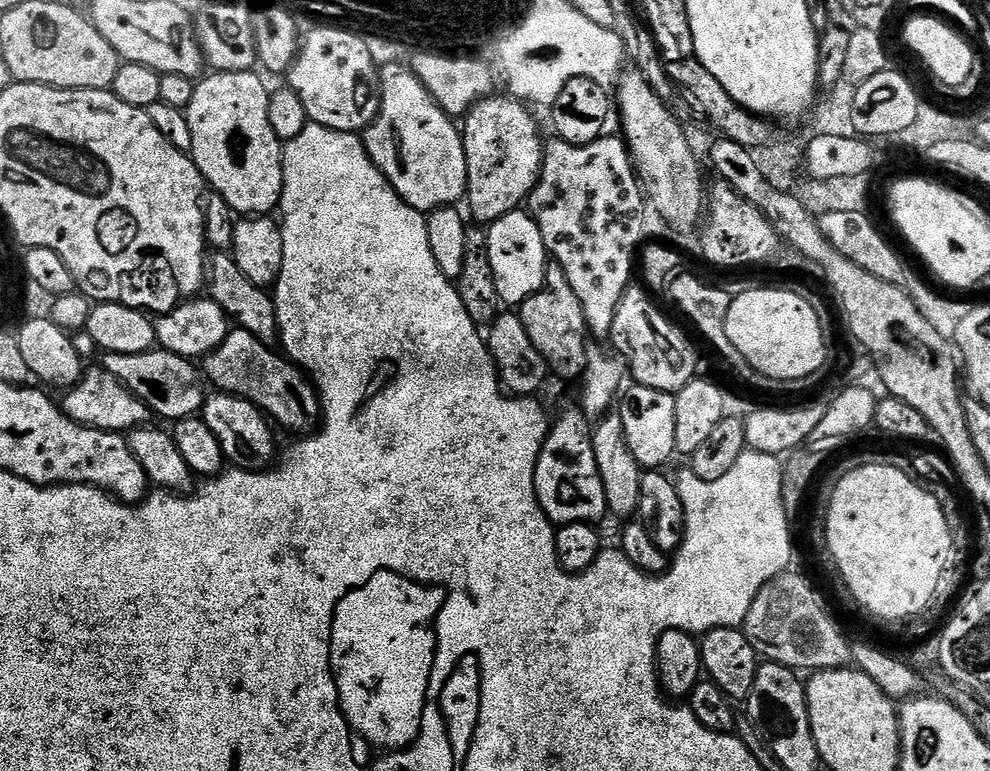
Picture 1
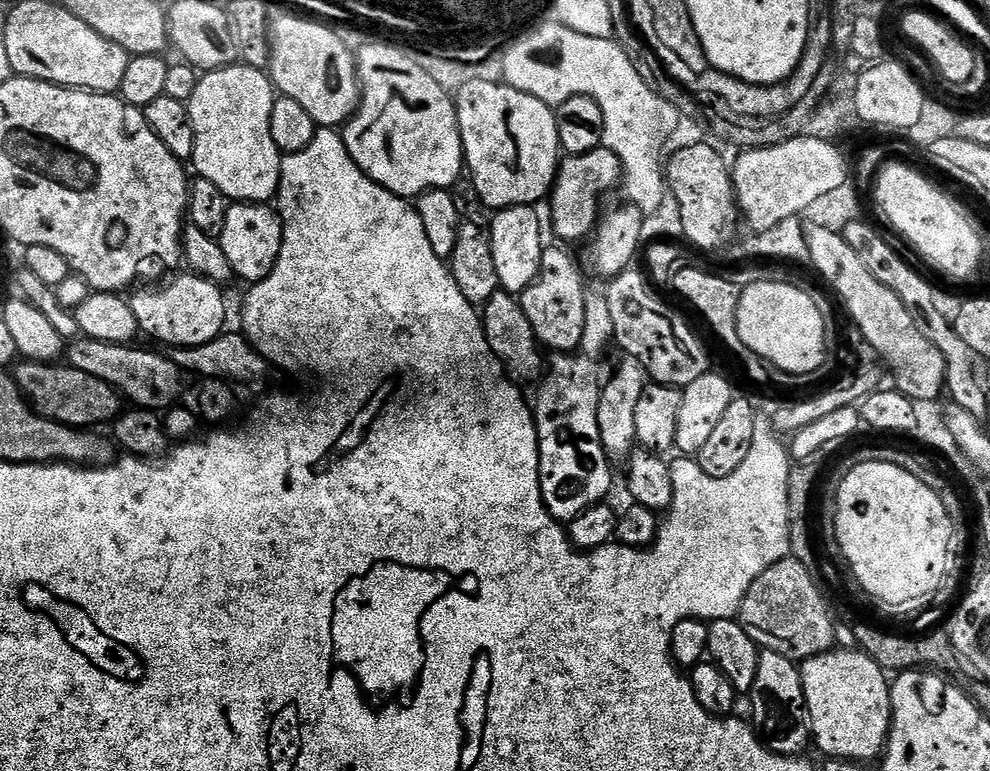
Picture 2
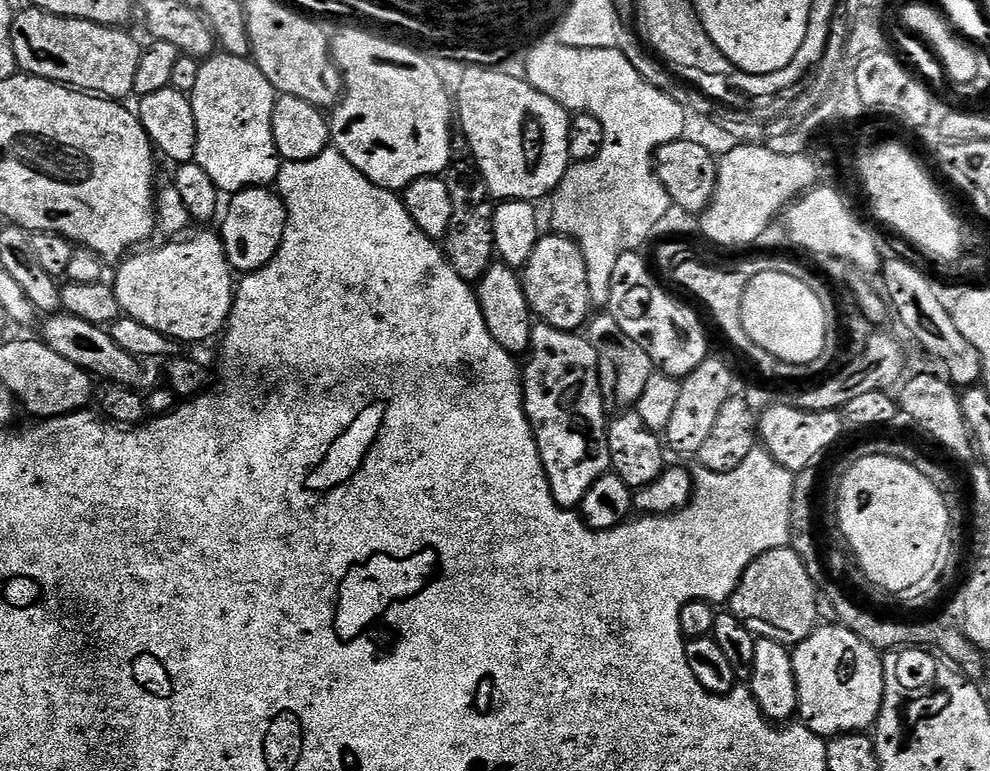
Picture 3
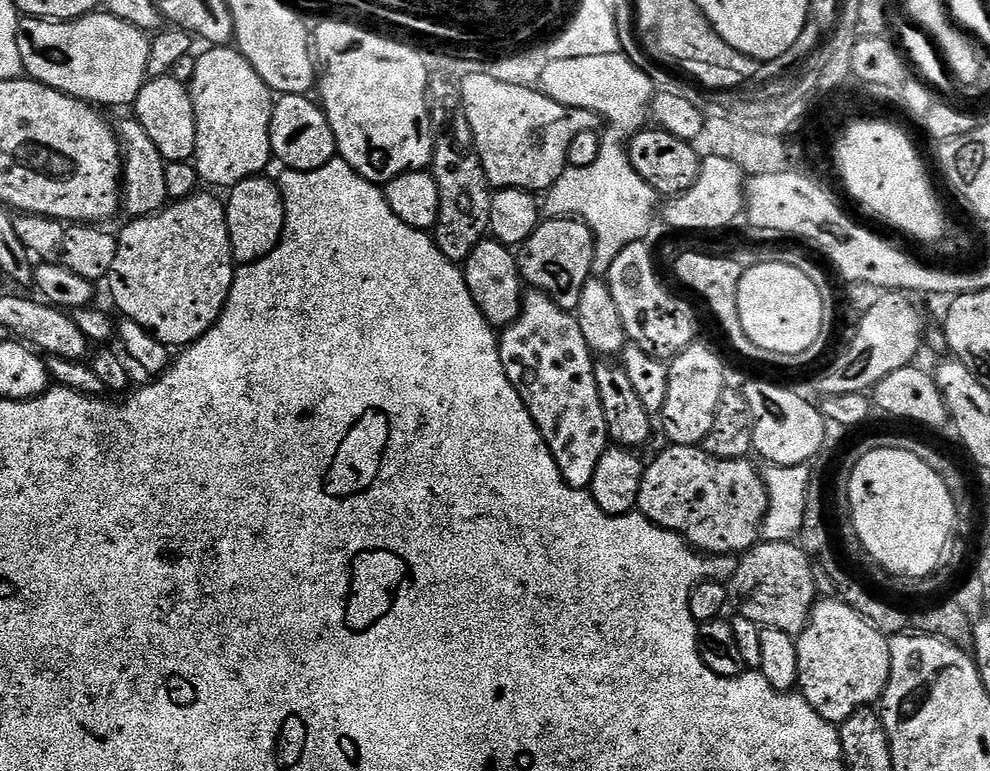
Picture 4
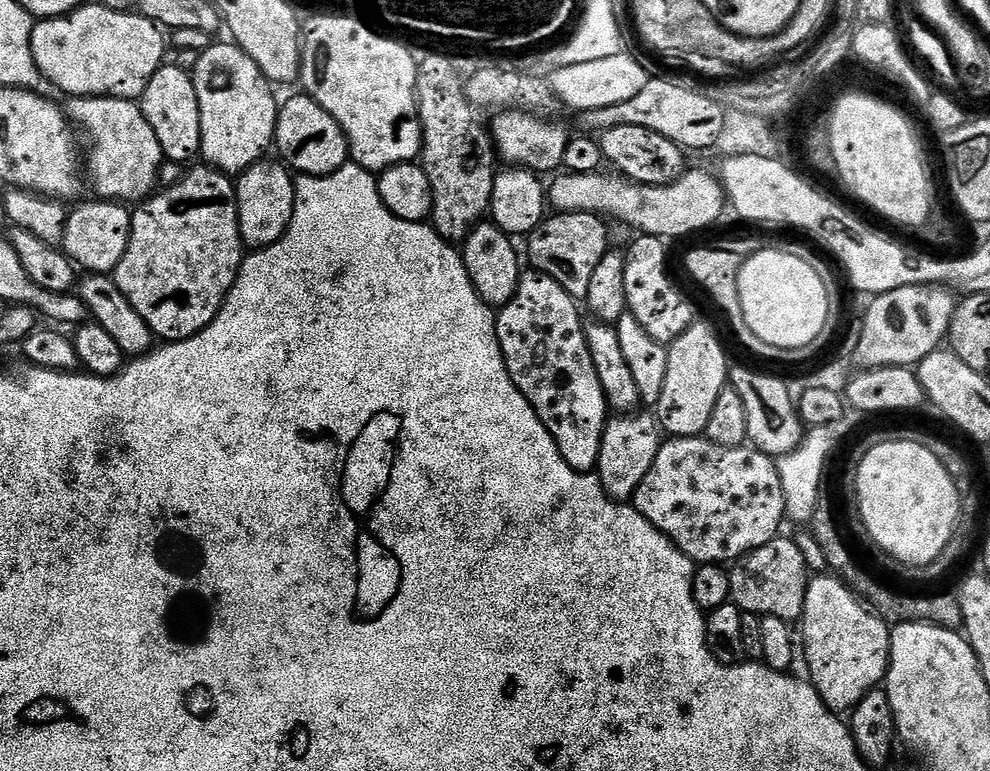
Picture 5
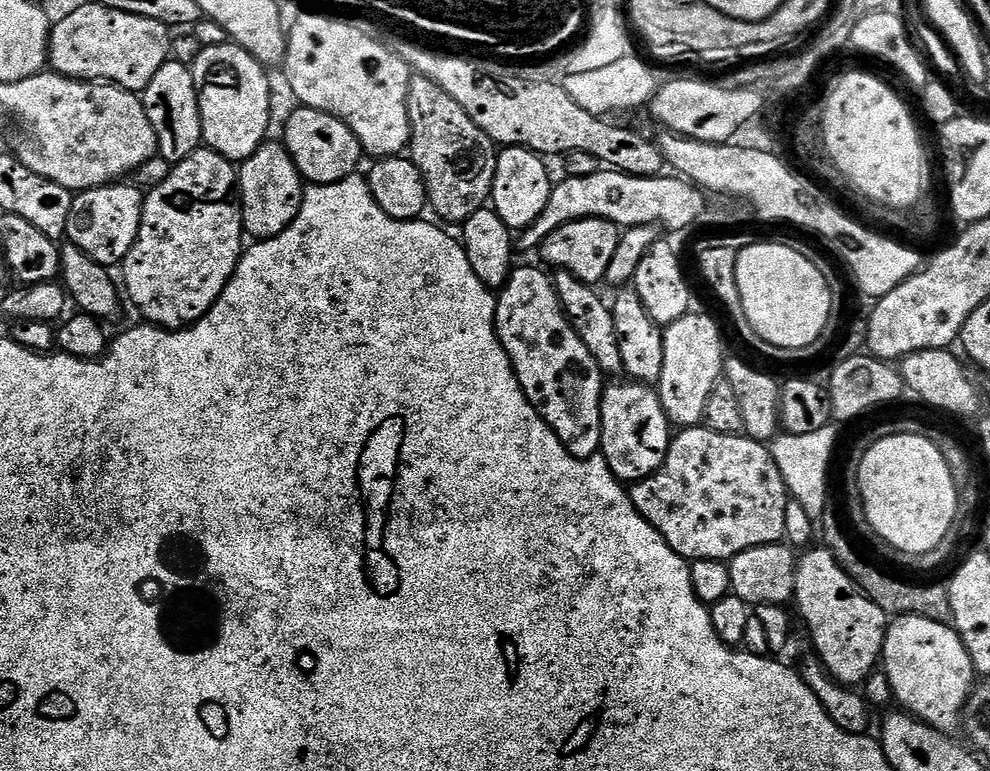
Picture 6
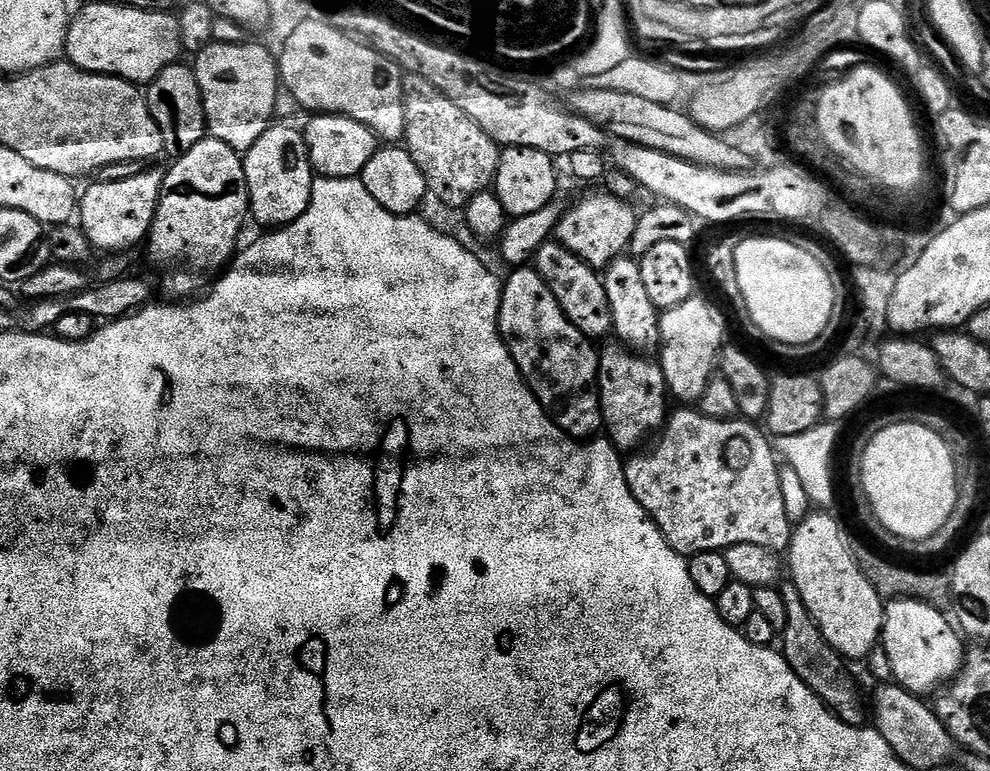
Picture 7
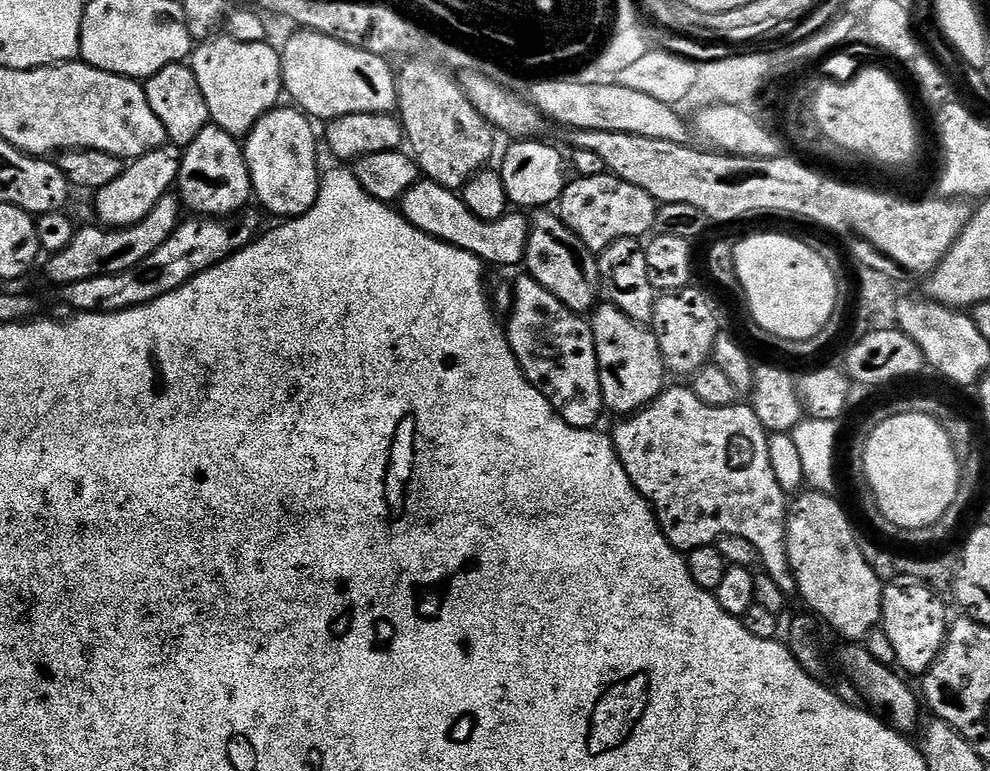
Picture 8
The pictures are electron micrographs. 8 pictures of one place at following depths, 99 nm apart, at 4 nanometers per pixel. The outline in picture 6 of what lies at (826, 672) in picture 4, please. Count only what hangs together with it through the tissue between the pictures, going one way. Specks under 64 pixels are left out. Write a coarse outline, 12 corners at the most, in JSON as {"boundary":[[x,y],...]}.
{"boundary":[[823,546],[796,566],[795,607],[845,686],[877,671],[889,617]]}

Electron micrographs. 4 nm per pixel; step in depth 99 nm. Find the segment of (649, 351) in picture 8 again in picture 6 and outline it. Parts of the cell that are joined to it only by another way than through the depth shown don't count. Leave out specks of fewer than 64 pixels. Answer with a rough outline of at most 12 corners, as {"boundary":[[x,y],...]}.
{"boundary":[[612,382],[599,455],[621,482],[666,462],[674,432],[655,387]]}

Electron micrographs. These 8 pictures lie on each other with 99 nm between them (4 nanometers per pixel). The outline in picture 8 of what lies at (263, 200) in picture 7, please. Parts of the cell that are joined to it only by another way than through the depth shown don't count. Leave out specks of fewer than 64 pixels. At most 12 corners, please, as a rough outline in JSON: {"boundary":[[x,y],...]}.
{"boundary":[[265,114],[243,141],[255,203],[291,218],[320,192],[313,121]]}

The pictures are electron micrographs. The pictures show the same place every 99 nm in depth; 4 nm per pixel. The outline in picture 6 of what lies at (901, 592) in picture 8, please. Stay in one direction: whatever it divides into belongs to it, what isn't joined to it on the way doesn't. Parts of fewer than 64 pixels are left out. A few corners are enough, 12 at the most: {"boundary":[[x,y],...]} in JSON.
{"boundary":[[895,617],[882,671],[895,703],[940,732],[974,687],[952,624]]}

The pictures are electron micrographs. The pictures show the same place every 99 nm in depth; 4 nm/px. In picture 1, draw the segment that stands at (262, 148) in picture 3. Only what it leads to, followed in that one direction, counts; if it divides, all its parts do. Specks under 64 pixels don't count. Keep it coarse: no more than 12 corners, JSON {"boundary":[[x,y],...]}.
{"boundary":[[213,71],[186,110],[207,187],[275,213],[282,142],[255,71]]}

